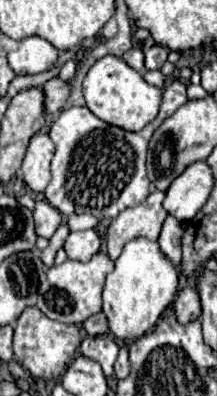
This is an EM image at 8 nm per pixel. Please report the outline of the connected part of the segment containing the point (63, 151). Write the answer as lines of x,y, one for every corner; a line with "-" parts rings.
180,81
168,83
164,87
158,117
136,133
100,121
88,107
70,107
62,111
58,121
50,127
50,139
56,145
56,153
52,159
52,181
46,187
44,197
64,215
90,213
98,219
116,217
122,209
144,201
150,187
144,167
150,137
162,121
186,101
186,85

